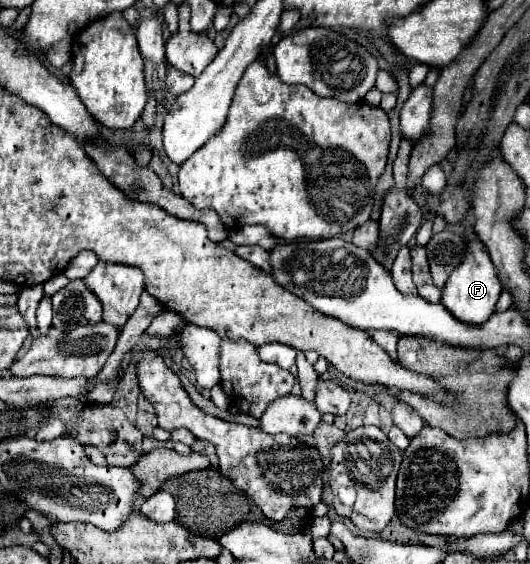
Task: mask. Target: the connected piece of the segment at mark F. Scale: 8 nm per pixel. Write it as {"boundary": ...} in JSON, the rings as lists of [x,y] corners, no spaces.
{"boundary":[[[470,239],[466,259],[462,261],[462,265],[458,265],[454,269],[454,273],[450,275],[446,287],[442,289],[442,305],[458,321],[468,323],[468,325],[480,325],[480,323],[488,321],[490,315],[496,311],[496,303],[498,303],[500,293],[502,293],[502,285],[500,285],[498,273],[496,273],[492,261],[490,261],[490,255],[488,255],[486,247],[480,241]]]}

